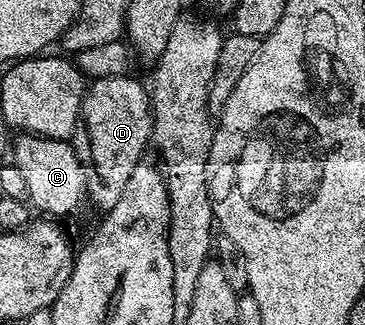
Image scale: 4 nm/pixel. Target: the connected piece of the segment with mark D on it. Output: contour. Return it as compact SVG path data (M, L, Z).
M134 75L101 77L96 79L86 89L83 105L79 111L79 125L75 127L73 143L75 153L83 161L87 173L87 191L90 203L95 203L100 208L100 213L106 214L121 198L133 170L139 164L139 159L146 152L151 142L151 97L148 89L139 80L134 80Z

